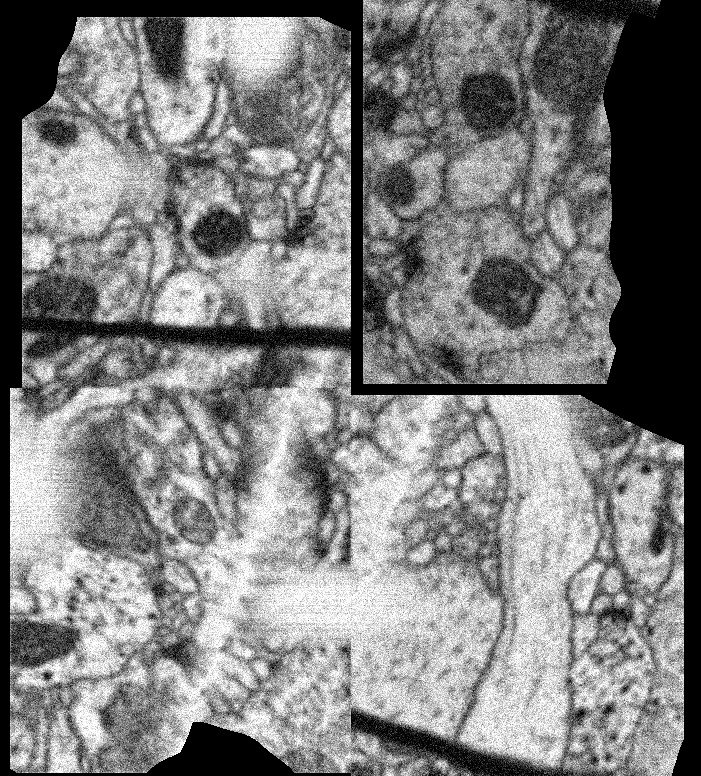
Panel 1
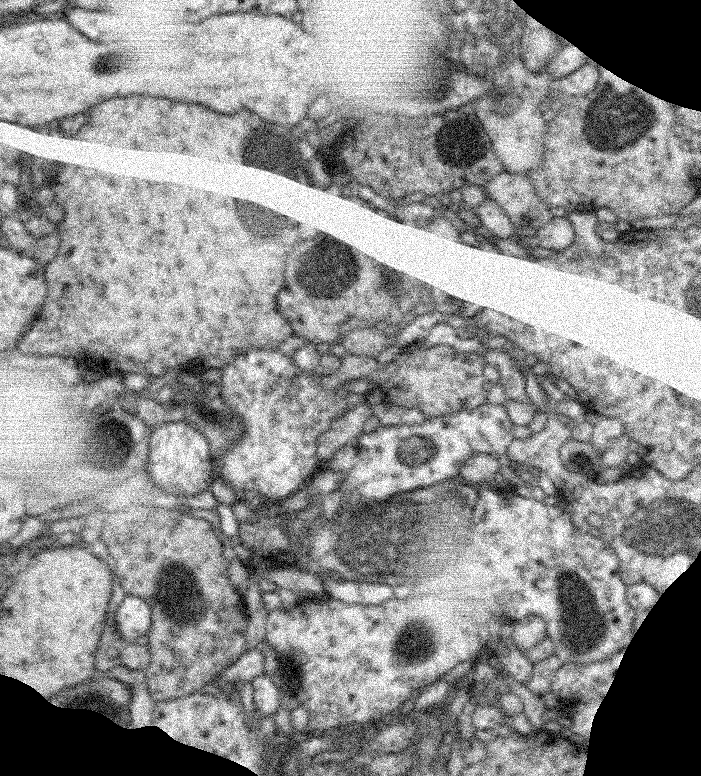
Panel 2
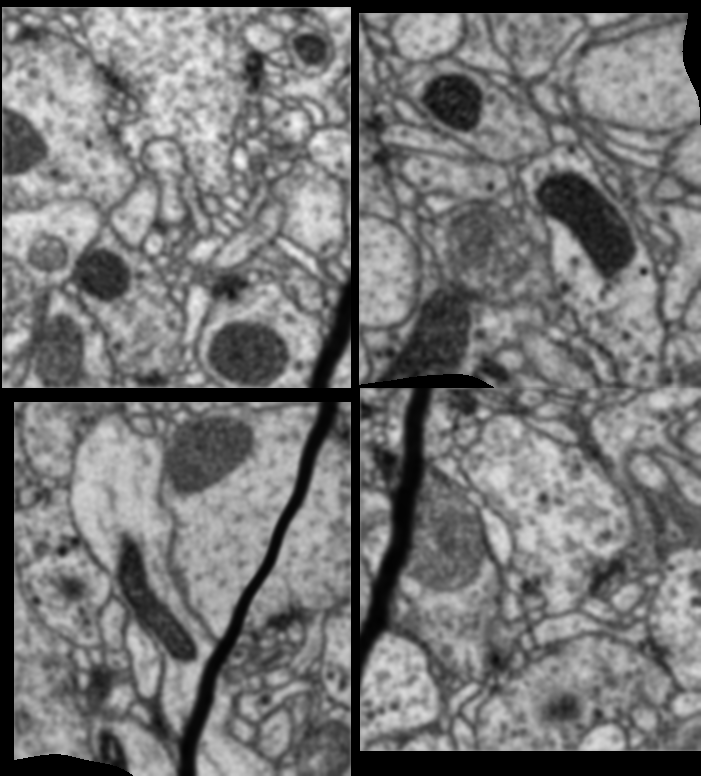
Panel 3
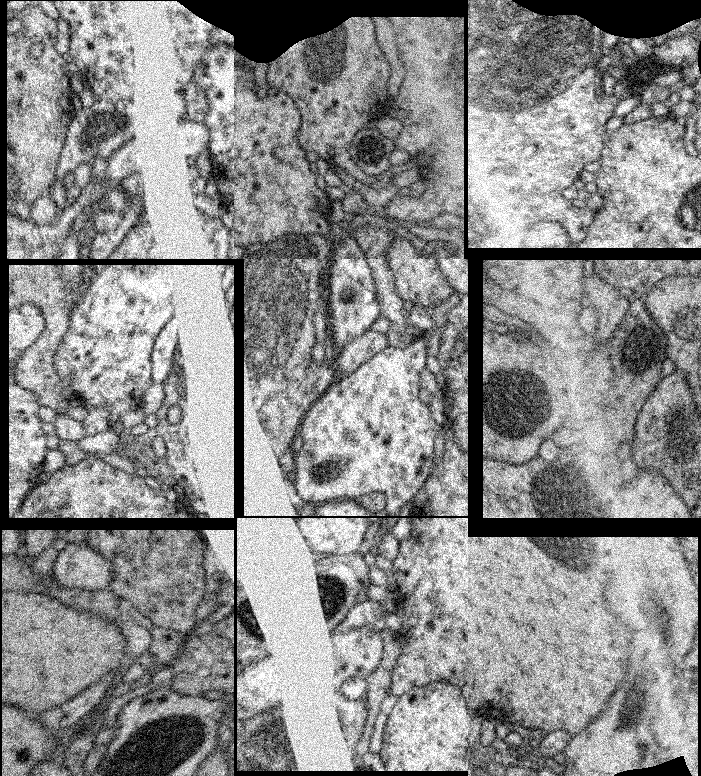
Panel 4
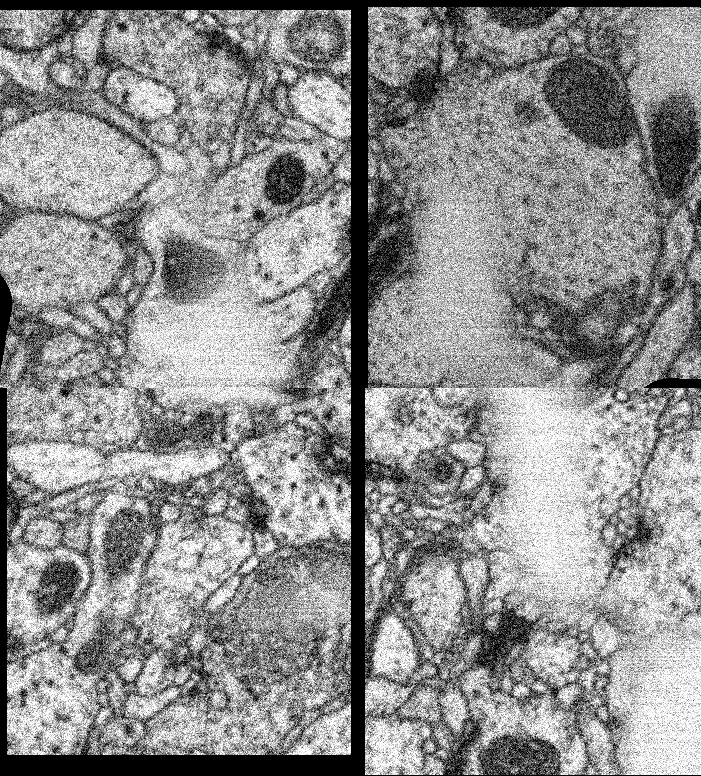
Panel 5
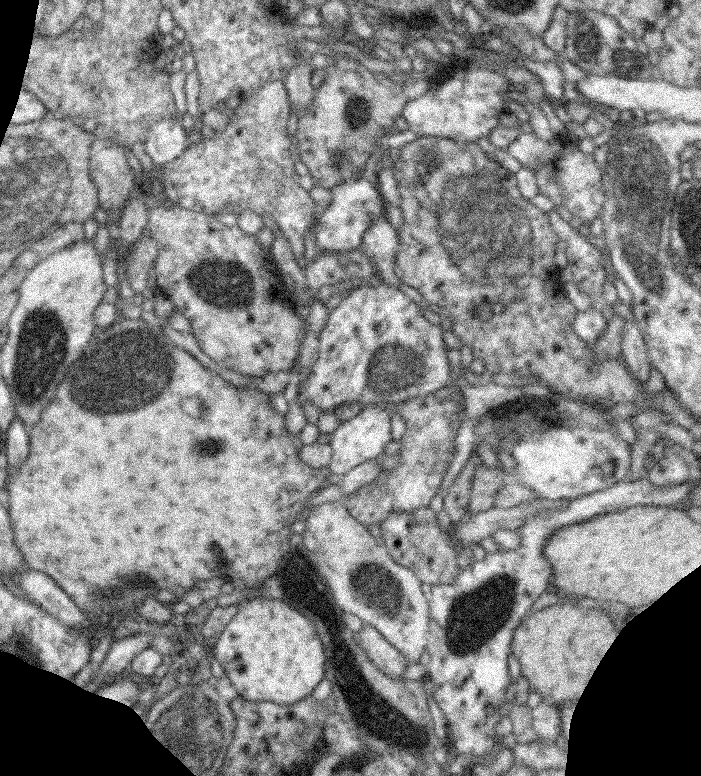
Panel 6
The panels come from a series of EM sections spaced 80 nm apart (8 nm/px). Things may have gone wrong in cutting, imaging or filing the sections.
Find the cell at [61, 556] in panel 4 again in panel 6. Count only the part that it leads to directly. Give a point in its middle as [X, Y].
[564, 464]

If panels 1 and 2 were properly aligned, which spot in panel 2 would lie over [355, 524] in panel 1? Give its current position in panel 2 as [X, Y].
[2, 286]

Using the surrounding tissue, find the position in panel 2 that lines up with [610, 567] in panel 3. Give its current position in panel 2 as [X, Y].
[297, 682]

